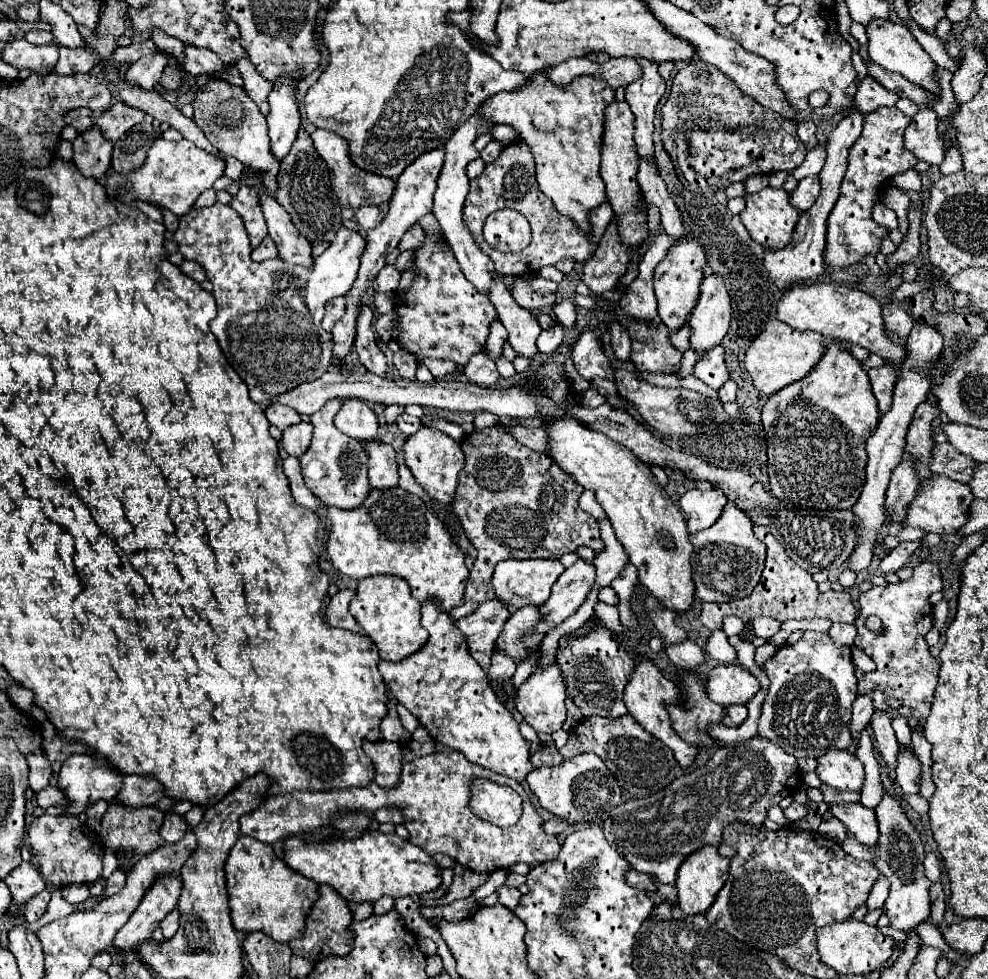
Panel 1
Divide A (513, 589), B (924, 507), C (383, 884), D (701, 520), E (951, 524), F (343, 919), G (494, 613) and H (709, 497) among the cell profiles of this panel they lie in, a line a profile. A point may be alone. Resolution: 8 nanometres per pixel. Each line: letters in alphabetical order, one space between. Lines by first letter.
A
B E
C
D H
F
G

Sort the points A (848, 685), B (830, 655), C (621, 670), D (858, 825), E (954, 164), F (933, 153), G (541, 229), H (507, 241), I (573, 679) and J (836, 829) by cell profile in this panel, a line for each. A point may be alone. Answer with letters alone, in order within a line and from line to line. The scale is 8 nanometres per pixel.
A B
C I
D
E
F
G
H
J

